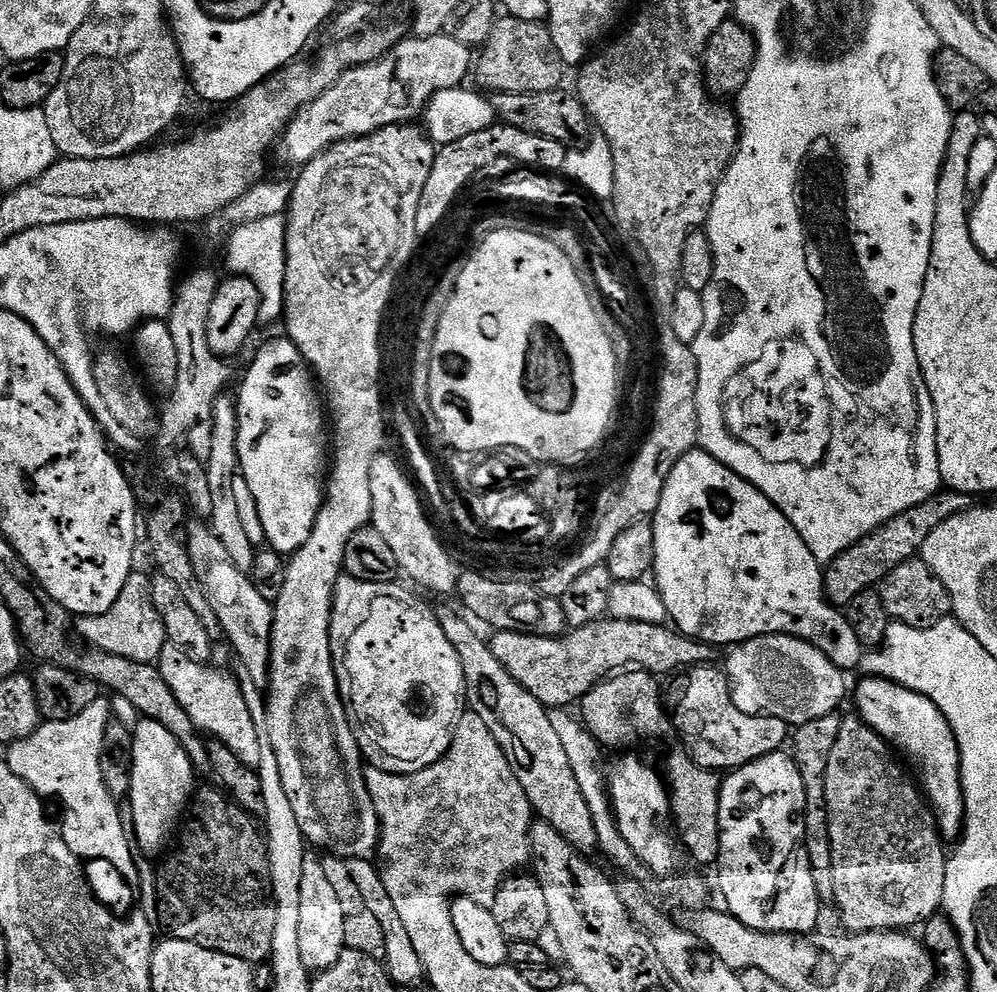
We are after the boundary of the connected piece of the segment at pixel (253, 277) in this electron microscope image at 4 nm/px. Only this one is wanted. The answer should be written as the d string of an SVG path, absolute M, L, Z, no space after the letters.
M283 215L246 222L231 229L226 236L228 253L224 264L233 276L248 276L260 295L260 324L272 324L284 315L284 279L286 278L286 226Z

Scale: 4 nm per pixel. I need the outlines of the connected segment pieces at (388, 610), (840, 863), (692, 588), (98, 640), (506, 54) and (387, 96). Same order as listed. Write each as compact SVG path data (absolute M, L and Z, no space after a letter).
M344 574L336 583L336 593L332 599L332 625L330 626L330 646L332 661L340 687L340 697L348 710L348 721L354 730L354 738L358 742L361 753L371 767L381 768L384 772L393 772L399 776L409 776L418 770L428 768L438 762L450 750L452 739L462 713L466 708L464 695L464 671L462 662L458 662L458 654L454 654L454 646L450 646L450 638L446 638L446 630L438 622L433 605L419 600L411 587L403 588L400 582L383 584L382 582L362 582L358 578Z
M851 715L841 719L834 750L830 750L830 762L826 762L834 907L844 915L844 924L848 927L845 929L852 934L908 930L911 924L923 925L924 921L941 911L948 865L948 856L944 852L946 844L927 799L906 771L905 765L865 720L861 720L859 715Z
M703 450L687 452L678 462L678 466L670 470L670 478L666 478L666 486L658 502L658 510L655 516L651 517L651 522L654 530L654 562L652 563L654 583L656 589L662 594L662 602L666 602L668 620L677 632L682 633L683 636L689 636L691 640L698 640L701 644L713 646L721 646L720 644L735 646L759 636L797 636L800 640L810 642L815 648L822 650L822 654L826 654L834 662L834 666L845 670L859 669L860 659L866 650L858 642L858 634L854 634L854 626L850 626L847 615L836 605L829 604L824 594L822 566L814 558L814 554L810 554L810 546L804 541L802 534L798 534L798 530L789 522L786 514L782 514L782 510L778 510L778 506L774 506L774 502L766 498L766 494L759 492L753 484L746 482L738 474L734 474L734 470L718 462L718 458Z
M140 570L133 571L126 586L122 586L122 594L118 594L118 602L114 602L114 606L110 606L106 614L79 617L75 621L74 628L77 633L80 631L79 639L85 645L100 652L130 658L134 662L156 664L165 644L168 643L166 626L162 624L162 614L158 614L154 606L152 576Z
M505 15L497 19L490 38L484 43L479 53L474 72L475 75L480 75L481 86L479 87L489 88L489 90L484 90L492 94L554 92L561 87L560 79L566 72L566 65L560 60L558 50L552 41L552 35L548 33L547 23L520 21L510 15Z
M446 34L405 38L394 45L380 60L349 68L342 74L342 78L338 78L338 82L334 82L334 86L330 86L330 90L323 92L317 100L296 113L296 117L288 123L282 137L284 160L288 164L303 166L338 142L356 140L359 136L369 136L386 126L415 121L415 116L417 119L439 92L461 87L467 81L464 79L467 78L468 72L470 76L473 68L473 49L462 46L462 42L454 42L454 38Z

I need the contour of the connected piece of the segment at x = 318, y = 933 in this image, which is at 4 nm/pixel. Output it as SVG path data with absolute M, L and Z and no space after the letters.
M305 855L302 866L302 915L298 921L298 947L309 973L325 972L344 953L343 924L345 914L336 891L326 878L324 861L318 855Z

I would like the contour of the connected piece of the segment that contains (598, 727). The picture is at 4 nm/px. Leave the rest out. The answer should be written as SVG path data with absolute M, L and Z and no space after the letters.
M624 670L619 674L613 674L608 677L607 680L601 680L599 684L593 686L584 696L581 696L578 701L578 711L579 719L582 721L585 728L588 729L589 734L595 738L597 745L603 746L605 749L608 748L624 748L620 750L628 750L632 743L635 742L636 736L645 736L648 740L660 740L663 738L667 732L670 732L670 716L666 711L666 700L660 697L660 684L661 681L657 677L653 676L650 672L645 672L643 670Z

